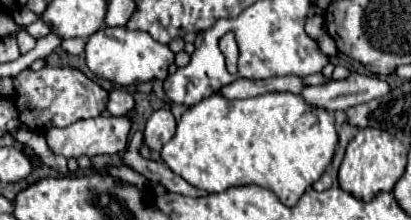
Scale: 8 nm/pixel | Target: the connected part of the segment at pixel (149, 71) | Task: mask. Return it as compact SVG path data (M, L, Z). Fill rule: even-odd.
M100 27L94 35L88 37L84 57L88 69L94 75L108 79L120 87L146 83L152 79L166 79L168 67L174 63L174 53L168 45L154 41L144 31L130 31L126 27Z

